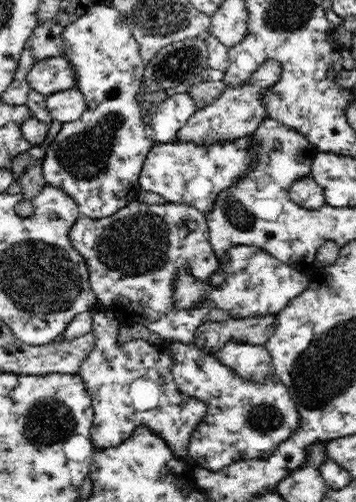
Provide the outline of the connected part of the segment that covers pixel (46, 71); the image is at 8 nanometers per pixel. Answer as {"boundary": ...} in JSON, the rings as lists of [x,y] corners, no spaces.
{"boundary":[[[66,56],[36,62],[27,72],[26,81],[33,90],[44,95],[76,88],[75,73]]]}

